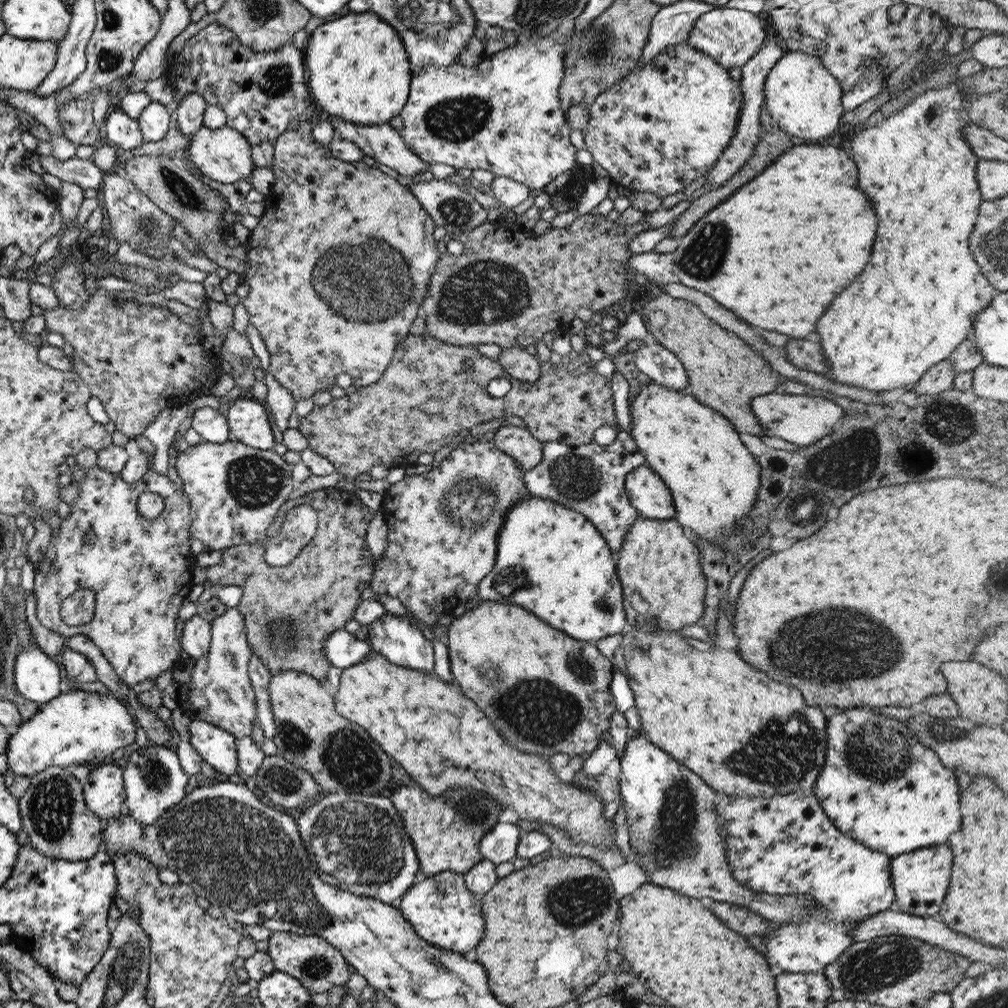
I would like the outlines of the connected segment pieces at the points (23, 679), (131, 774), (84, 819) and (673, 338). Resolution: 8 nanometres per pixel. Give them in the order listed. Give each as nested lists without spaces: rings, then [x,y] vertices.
[[[35,642],[17,651],[14,662],[14,686],[24,700],[41,705],[64,692],[57,660],[45,655]]]
[[[145,745],[129,749],[122,763],[121,776],[125,794],[123,812],[143,826],[153,824],[169,808],[175,807],[185,796],[185,786],[189,782],[171,745]]]
[[[49,766],[30,778],[30,783],[18,799],[21,826],[30,844],[41,856],[57,860],[87,860],[101,842],[103,822],[85,807],[82,787],[70,769]]]
[[[660,292],[651,296],[638,309],[649,338],[667,348],[681,363],[691,395],[702,405],[724,416],[735,431],[763,436],[765,430],[753,415],[749,402],[755,396],[773,392],[784,380],[783,376],[773,371],[771,365],[759,353],[755,353],[749,344],[745,344],[743,339],[712,322],[687,300],[671,298]]]

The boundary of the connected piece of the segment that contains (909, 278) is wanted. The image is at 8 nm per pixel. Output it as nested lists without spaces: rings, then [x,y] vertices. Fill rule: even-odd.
[[[960,80],[947,83],[947,85],[939,85],[928,89],[922,94],[915,96],[908,104],[905,104],[900,110],[889,114],[887,118],[879,120],[874,127],[866,127],[857,131],[849,144],[852,154],[851,160],[857,167],[859,174],[859,188],[865,190],[865,196],[869,196],[875,214],[877,214],[877,234],[875,234],[875,242],[871,248],[871,258],[867,262],[867,266],[861,270],[861,274],[855,276],[855,280],[851,284],[845,286],[843,292],[839,292],[833,300],[831,306],[823,312],[823,316],[819,318],[817,324],[817,334],[819,335],[819,345],[821,345],[821,353],[825,358],[825,363],[829,365],[826,377],[840,382],[841,384],[852,385],[857,388],[868,389],[871,392],[881,393],[883,395],[892,395],[893,393],[904,392],[910,390],[911,386],[921,377],[923,371],[927,371],[935,363],[947,358],[949,353],[968,337],[972,328],[972,321],[975,315],[989,304],[993,295],[993,287],[989,281],[985,279],[985,275],[981,273],[981,269],[975,263],[973,256],[970,254],[969,234],[973,232],[974,225],[977,223],[977,214],[982,202],[977,179],[975,179],[975,166],[977,166],[977,155],[969,149],[963,131],[965,128],[967,116],[965,116],[965,102],[968,96],[963,93],[963,89],[959,87]]]

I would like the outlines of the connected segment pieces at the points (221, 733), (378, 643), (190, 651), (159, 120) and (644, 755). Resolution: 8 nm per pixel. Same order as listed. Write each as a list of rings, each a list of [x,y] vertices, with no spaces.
[[[199,719],[187,726],[189,744],[218,776],[239,774],[234,737],[225,730]]]
[[[385,612],[368,625],[367,641],[373,651],[383,656],[387,662],[421,673],[433,672],[433,648],[431,641],[421,635],[421,631],[401,616]]]
[[[194,614],[183,623],[183,628],[178,637],[180,648],[188,662],[199,660],[207,654],[210,644],[210,622]]]
[[[147,103],[137,117],[138,127],[145,142],[157,142],[169,130],[170,115],[167,109],[159,103]]]
[[[641,733],[629,738],[619,758],[620,774],[618,790],[623,802],[623,824],[627,826],[628,843],[633,850],[634,862],[647,872],[647,883],[669,888],[689,898],[711,898],[714,901],[725,901],[741,905],[751,912],[769,921],[787,923],[799,921],[809,915],[815,906],[807,896],[801,894],[773,895],[751,892],[745,886],[737,884],[730,875],[726,861],[726,844],[723,830],[715,806],[715,791],[708,787],[701,777],[678,763],[673,757],[647,741]]]

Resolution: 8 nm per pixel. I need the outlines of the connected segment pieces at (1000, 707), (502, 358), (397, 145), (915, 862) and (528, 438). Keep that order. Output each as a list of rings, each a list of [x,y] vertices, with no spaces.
[[[945,662],[940,672],[946,681],[946,694],[955,702],[959,718],[987,726],[1000,725],[1005,720],[1007,686],[1001,676],[975,662]]]
[[[523,346],[501,349],[496,358],[503,370],[513,378],[525,382],[539,380],[541,362],[527,353]]]
[[[331,116],[332,129],[335,132],[336,137],[349,140],[363,152],[363,156],[369,156],[373,158],[379,164],[385,164],[397,172],[401,176],[418,177],[418,175],[428,176],[428,164],[425,161],[419,159],[415,153],[411,152],[405,143],[401,141],[401,137],[397,131],[394,131],[389,123],[383,124],[371,124],[371,126],[355,126],[351,122],[345,122],[341,118],[335,118]]]
[[[941,844],[935,848],[917,849],[915,852],[889,857],[889,873],[894,900],[903,912],[920,917],[933,916],[939,910],[949,886],[947,880],[951,874],[951,850],[945,844]]]
[[[500,426],[487,439],[517,462],[523,472],[534,468],[541,460],[542,442],[535,439],[526,428]]]

